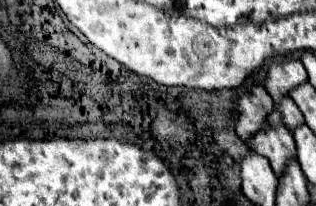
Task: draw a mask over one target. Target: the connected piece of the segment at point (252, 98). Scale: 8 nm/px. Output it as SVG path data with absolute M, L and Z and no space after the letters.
M250 84L250 88L242 92L238 98L238 110L236 110L238 118L234 126L236 134L246 142L248 136L252 136L262 128L272 106L274 106L274 100L266 92L266 88L260 84Z

